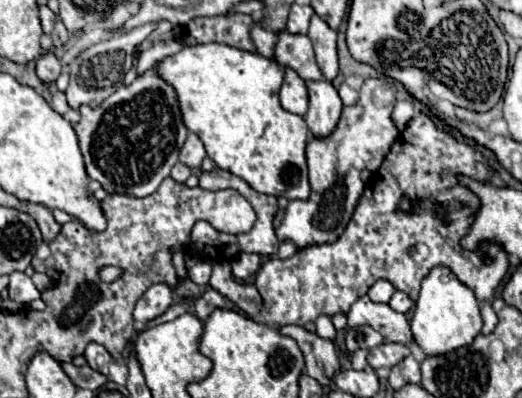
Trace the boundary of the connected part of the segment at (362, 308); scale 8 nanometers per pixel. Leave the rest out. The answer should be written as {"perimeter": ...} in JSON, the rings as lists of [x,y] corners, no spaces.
{"perimeter":[[[368,296],[356,300],[348,312],[348,326],[362,326],[368,324],[378,330],[386,342],[402,342],[412,344],[414,336],[410,332],[408,318],[388,304],[376,304]]]}

